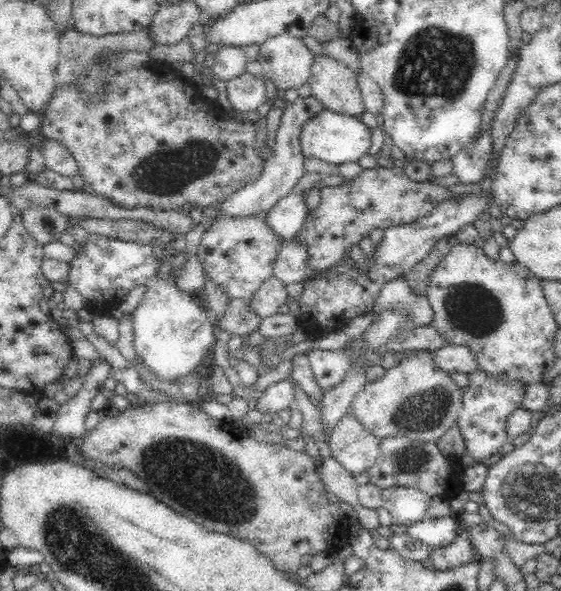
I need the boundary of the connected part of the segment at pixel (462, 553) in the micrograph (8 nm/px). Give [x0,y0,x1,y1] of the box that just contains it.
[429,514,477,571]

